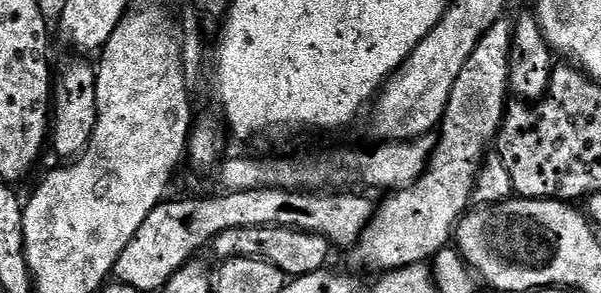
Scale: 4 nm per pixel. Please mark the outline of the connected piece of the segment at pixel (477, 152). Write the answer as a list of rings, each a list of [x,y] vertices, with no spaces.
[[[510,20],[493,23],[473,47],[473,55],[465,59],[465,67],[461,67],[461,75],[457,75],[457,83],[449,91],[449,103],[439,122],[435,150],[426,171],[409,187],[388,192],[384,196],[387,198],[378,202],[370,224],[349,249],[357,268],[376,269],[376,274],[382,275],[392,269],[430,262],[452,244],[455,226],[475,196],[479,166],[498,138],[503,112],[509,104],[507,80],[514,30]]]

